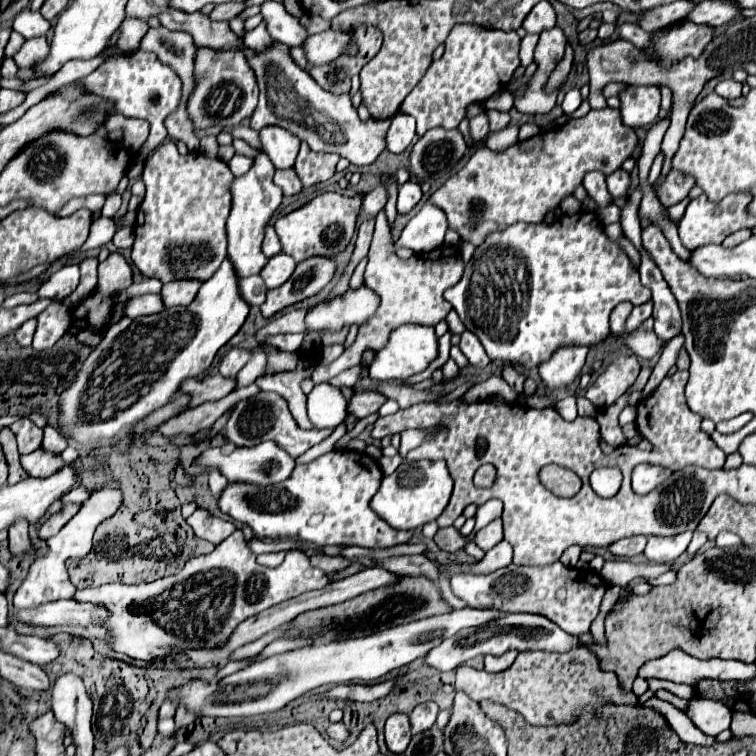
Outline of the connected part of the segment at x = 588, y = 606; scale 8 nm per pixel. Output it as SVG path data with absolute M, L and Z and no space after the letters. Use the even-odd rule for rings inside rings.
M562 562L552 566L516 566L510 564L492 574L456 574L450 578L452 592L462 598L470 608L492 608L500 612L532 612L544 614L560 624L562 630L574 636L590 634L590 626L600 612L606 584L598 572L566 568Z

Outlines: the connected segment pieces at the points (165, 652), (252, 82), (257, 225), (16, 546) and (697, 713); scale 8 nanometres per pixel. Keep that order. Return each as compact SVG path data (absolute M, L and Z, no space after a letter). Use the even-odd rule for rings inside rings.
M234 532L224 542L220 542L210 554L192 556L184 564L184 568L174 574L166 576L156 582L142 582L134 586L126 586L120 582L102 584L98 588L84 588L76 592L78 602L104 602L112 610L112 618L108 622L108 634L112 638L112 644L118 652L124 652L138 660L156 660L164 658L176 652L192 650L192 648L212 648L224 642L228 634L248 616L254 616L282 600L294 598L298 594L324 588L329 582L326 572L312 568L308 562L308 556L302 550L290 550L288 558L278 568L266 568L256 562L256 556L246 546L244 534Z
M198 48L194 60L194 90L186 102L194 128L208 128L212 124L232 128L252 116L256 102L258 86L244 54L238 54L236 50L218 52L212 48Z
M262 152L256 156L254 166L244 176L236 178L232 184L232 212L230 212L228 224L226 224L228 260L232 262L232 266L240 278L260 274L260 270L266 262L266 256L260 250L260 244L264 238L264 226L282 202L282 190L276 188L272 182L274 170L276 168L272 166L270 158Z
M16 522L16 526L12 526L8 532L10 532L10 552L14 556L24 556L34 550L34 544L28 536L28 522Z
M694 696L688 700L686 716L706 734L720 734L730 728L733 711L718 700L708 700Z

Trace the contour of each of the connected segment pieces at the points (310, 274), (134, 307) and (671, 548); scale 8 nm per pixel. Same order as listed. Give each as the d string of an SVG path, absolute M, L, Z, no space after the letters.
M328 256L308 258L300 262L296 270L292 272L292 276L288 278L288 282L284 282L282 286L274 290L268 290L266 302L260 306L262 314L270 318L282 308L318 294L334 278L336 266L338 266L336 256L334 258L328 258Z
M144 294L144 296L136 296L132 298L126 308L124 314L128 314L130 318L138 318L138 316L148 316L148 314L156 314L164 310L164 300L160 294Z
M682 532L682 534L676 534L676 536L650 536L648 544L644 548L644 556L650 562L670 564L680 554L686 552L690 538L692 538L692 532Z

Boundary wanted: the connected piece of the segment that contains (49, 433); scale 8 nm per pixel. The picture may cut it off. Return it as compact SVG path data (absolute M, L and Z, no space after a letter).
M46 424L46 426L44 426L44 440L42 440L42 448L44 448L44 450L48 450L48 452L52 452L52 454L60 454L66 446L68 446L68 444L66 444L66 440L56 432L56 428L54 428L54 426L50 426L50 424Z

